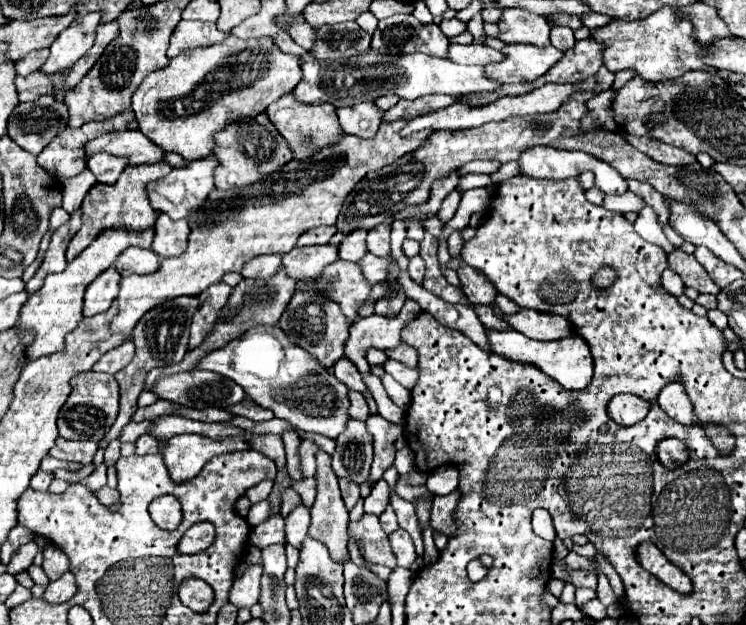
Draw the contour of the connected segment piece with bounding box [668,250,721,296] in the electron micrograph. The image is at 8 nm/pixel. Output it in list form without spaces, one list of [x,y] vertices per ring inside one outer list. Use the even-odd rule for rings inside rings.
[[[674,250],[668,254],[668,266],[684,280],[688,288],[698,290],[700,294],[717,296],[721,289],[710,280],[706,270],[694,258],[694,255]]]

